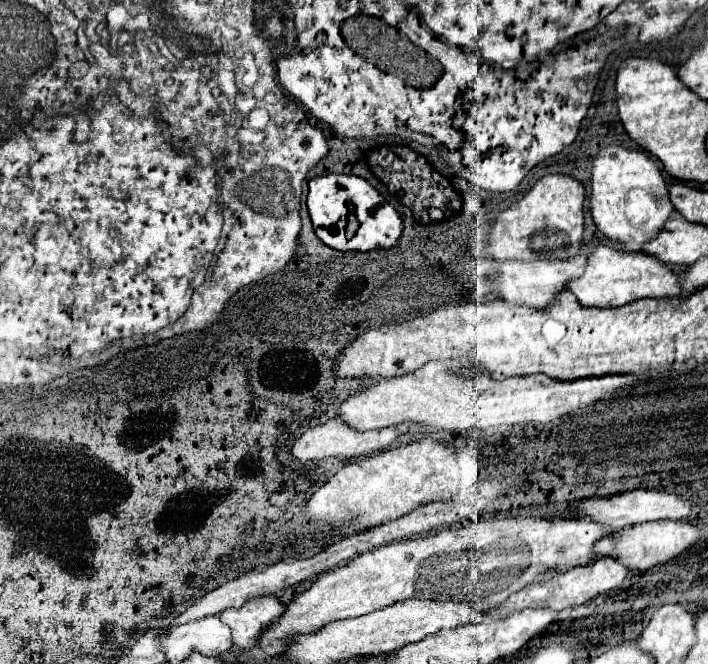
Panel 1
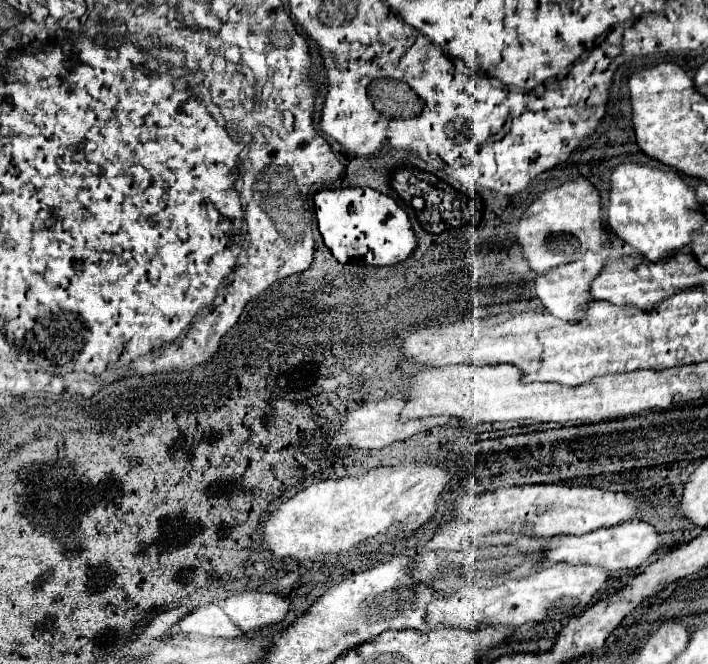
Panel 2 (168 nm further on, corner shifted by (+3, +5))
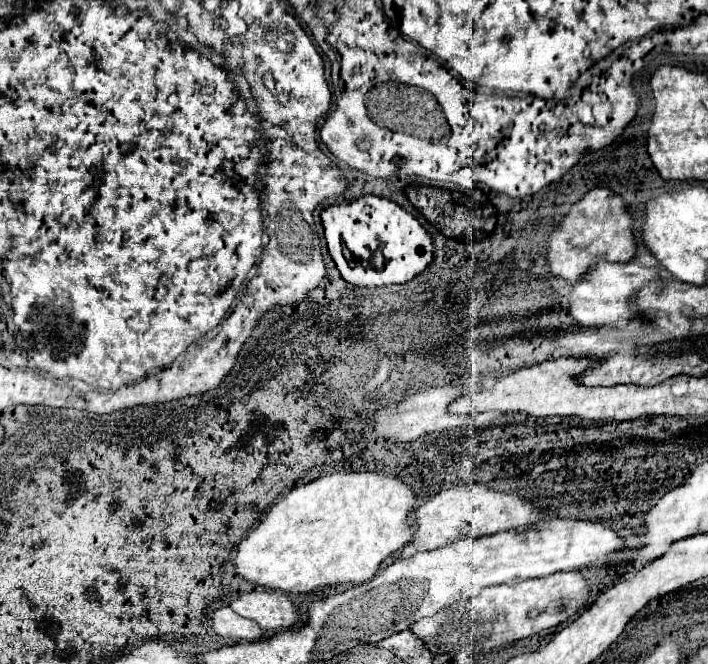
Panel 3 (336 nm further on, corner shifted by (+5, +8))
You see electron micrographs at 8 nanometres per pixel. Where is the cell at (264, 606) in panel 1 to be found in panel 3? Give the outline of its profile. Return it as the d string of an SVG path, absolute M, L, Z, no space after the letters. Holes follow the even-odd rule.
M252 590L230 602L230 608L262 626L266 632L288 630L298 622L298 610L284 592Z

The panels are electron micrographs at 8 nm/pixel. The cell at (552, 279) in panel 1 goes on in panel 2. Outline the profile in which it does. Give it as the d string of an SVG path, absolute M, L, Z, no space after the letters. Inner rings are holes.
M588 251L582 259L568 263L568 265L562 265L560 269L552 269L552 273L538 277L536 293L538 293L538 299L544 303L546 311L552 313L554 317L560 317L566 321L582 321L584 311L588 309L588 303L594 301L594 297L590 295L590 285L600 275L600 271L608 263L608 259L610 257L606 251L602 251L602 253Z

